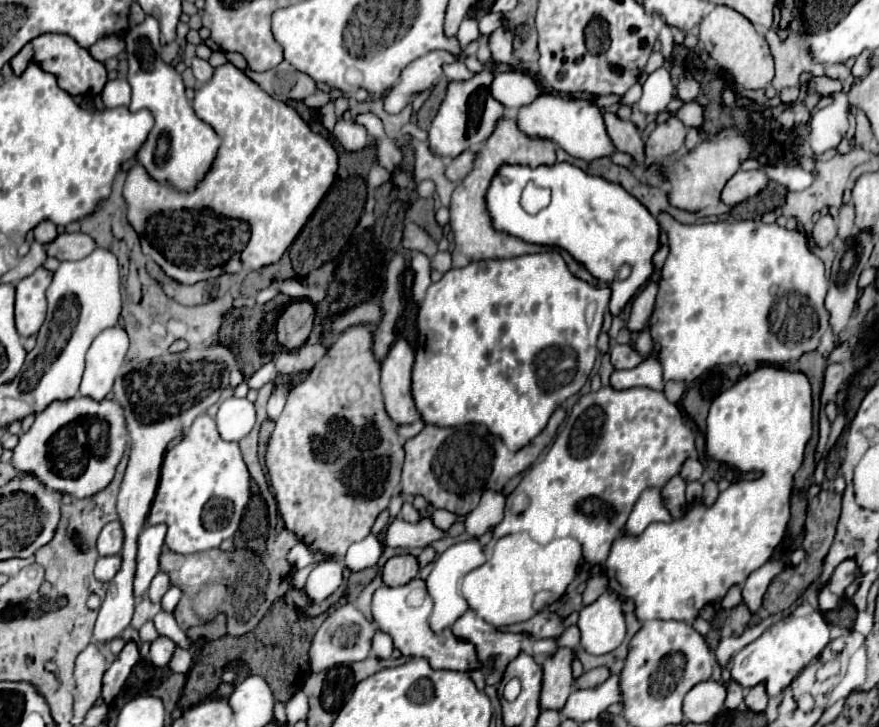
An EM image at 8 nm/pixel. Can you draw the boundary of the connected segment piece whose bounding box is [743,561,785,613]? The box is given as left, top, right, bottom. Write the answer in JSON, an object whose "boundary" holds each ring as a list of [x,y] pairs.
{"boundary":[[[767,561],[763,567],[753,571],[743,585],[743,603],[749,607],[751,613],[759,613],[763,605],[763,595],[773,581],[773,577],[783,569],[781,561]]]}

